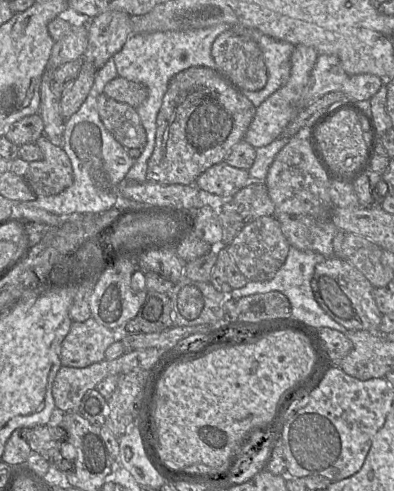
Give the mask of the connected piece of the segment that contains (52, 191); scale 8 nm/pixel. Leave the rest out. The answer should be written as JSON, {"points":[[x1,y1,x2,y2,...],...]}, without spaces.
{"points":[[42,135,35,144,41,149,43,158,29,162,24,178,37,197,60,194,73,184,71,161,63,148,54,145,46,135]]}

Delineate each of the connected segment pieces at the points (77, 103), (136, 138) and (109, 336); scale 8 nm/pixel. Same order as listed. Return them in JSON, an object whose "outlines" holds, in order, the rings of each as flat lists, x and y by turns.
{"outlines":[[[83,60,77,79,61,98,61,113,66,121,79,110,86,100,94,83,96,72,97,70,90,62]],[[102,93,97,97,97,111,105,128,125,149,144,148,146,132,136,109]],[[90,317,84,322,73,322,60,348,61,364,62,366,67,367,84,368,100,362,105,359,105,352,107,348,118,339,118,332,99,324,93,317]]]}

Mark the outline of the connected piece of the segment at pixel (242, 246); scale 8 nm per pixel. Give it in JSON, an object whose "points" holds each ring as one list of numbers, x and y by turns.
{"points":[[263,216,247,223,228,246,228,251,249,281,266,281,272,279,283,265,289,247,277,219,274,216]]}

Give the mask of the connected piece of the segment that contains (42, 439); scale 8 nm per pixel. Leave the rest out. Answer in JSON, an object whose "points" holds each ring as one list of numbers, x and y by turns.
{"points":[[41,425,21,429,21,436,31,450,39,453,52,466,61,472,72,470,73,462,65,459,61,454,61,447,67,441,67,432,61,426]]}

